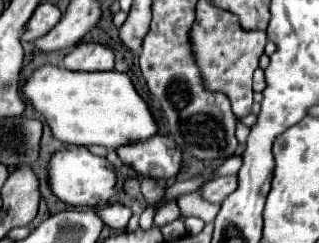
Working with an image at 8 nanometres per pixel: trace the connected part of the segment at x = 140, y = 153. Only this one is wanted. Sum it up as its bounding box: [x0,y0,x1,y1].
[117,134,181,178]

